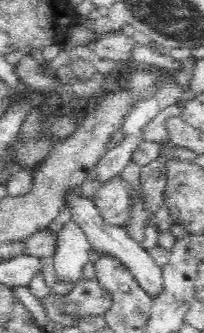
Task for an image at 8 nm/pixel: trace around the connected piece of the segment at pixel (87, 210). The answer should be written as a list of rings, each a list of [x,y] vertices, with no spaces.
[[[73,193],[67,203],[71,205],[72,217],[84,229],[88,238],[90,250],[97,255],[109,256],[117,259],[130,273],[149,296],[157,296],[162,291],[162,270],[161,266],[156,264],[150,252],[143,249],[142,245],[131,239],[124,226],[116,226],[107,223],[100,214],[97,206],[89,198],[77,196],[79,193]]]

